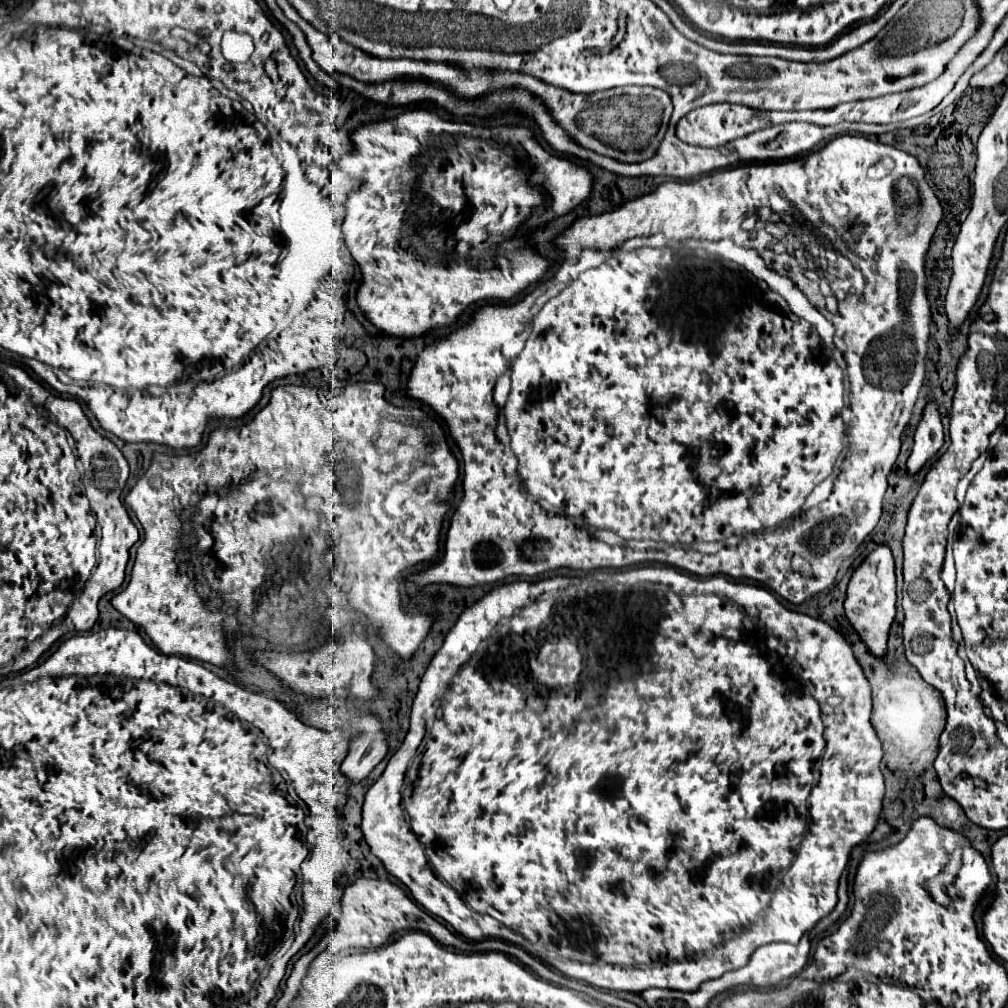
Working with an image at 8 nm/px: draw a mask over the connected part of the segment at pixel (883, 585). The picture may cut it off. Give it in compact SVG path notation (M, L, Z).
M879 544L859 568L855 568L845 598L845 614L861 640L875 656L885 654L887 636L895 618L895 560L887 544Z

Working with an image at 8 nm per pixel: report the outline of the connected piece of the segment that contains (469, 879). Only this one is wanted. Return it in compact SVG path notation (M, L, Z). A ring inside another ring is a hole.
M659 565L617 572L589 572L575 578L554 575L538 582L518 579L493 588L471 608L465 609L445 636L443 646L431 658L413 700L409 734L391 756L383 774L365 792L361 832L371 854L383 862L385 870L399 878L427 912L443 918L467 940L501 938L521 946L563 975L597 988L635 994L645 988L693 992L703 980L719 978L729 970L745 966L757 946L769 942L797 944L807 930L833 912L849 850L869 838L881 812L883 774L879 762L883 758L883 748L869 716L871 688L847 640L823 620L787 610L761 585L733 582L724 575L702 578L672 566ZM783 652L787 652L791 660L787 660ZM661 670L665 680L659 684L657 674ZM441 696L443 700L425 742L419 774L403 794L403 804L409 814L407 822L399 794L399 756L415 756L425 736L425 716Z

